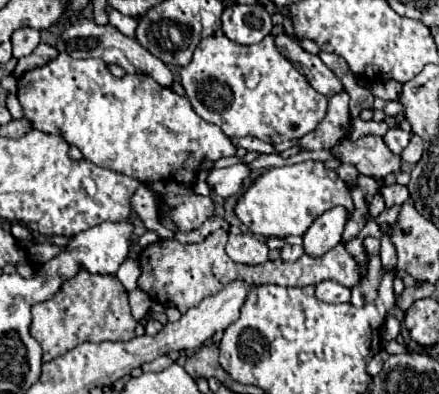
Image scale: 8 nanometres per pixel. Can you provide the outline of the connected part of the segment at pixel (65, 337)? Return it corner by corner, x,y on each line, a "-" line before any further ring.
77,273
59,289
59,293
55,293
55,297
51,297
51,301
33,305
31,313
31,335
43,349
43,363
61,357
85,341
129,341
135,337
137,321
131,315
125,289
119,285
117,277

